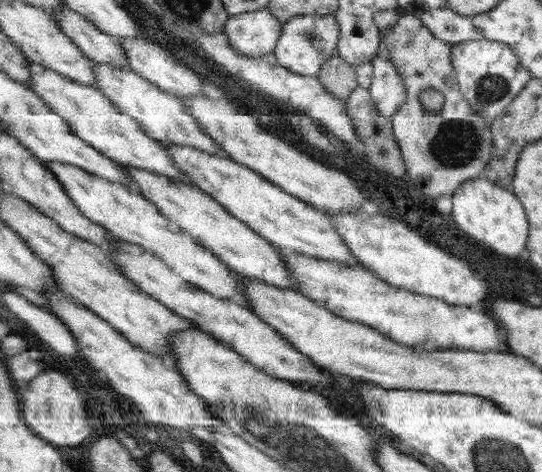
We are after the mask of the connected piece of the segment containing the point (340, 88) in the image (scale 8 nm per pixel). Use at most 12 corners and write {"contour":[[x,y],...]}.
{"contour":[[342,55],[322,65],[317,77],[347,101],[359,87],[356,66]]}

